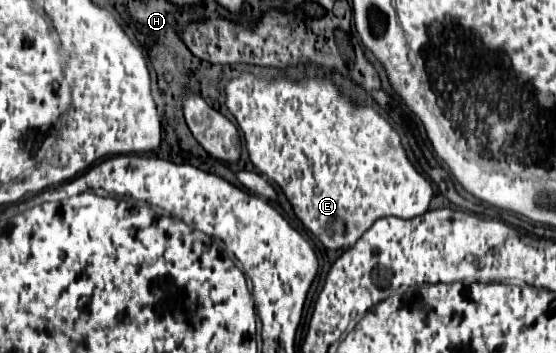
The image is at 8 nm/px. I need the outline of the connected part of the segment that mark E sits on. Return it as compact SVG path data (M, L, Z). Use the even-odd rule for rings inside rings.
M244 72L226 84L226 106L244 132L252 164L284 190L296 216L326 248L340 250L354 246L378 218L414 218L428 210L433 197L432 182L410 164L399 131L372 108L354 108L330 76L305 75L302 82L290 82L286 78L268 82ZM340 142L342 148L348 144L348 152L340 152ZM350 144L356 146L354 152L350 152Z

